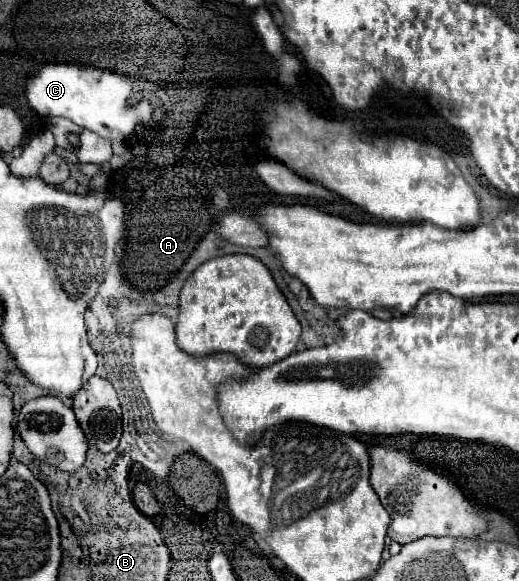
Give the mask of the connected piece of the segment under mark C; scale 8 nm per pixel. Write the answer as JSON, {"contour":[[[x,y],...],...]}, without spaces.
{"contour":[[[44,64],[26,80],[24,92],[36,114],[44,118],[68,118],[78,126],[110,140],[124,140],[134,124],[138,124],[138,114],[142,114],[138,106],[130,104],[134,88],[124,78],[118,78],[118,74],[102,72],[100,68],[86,68],[78,64]]]}

